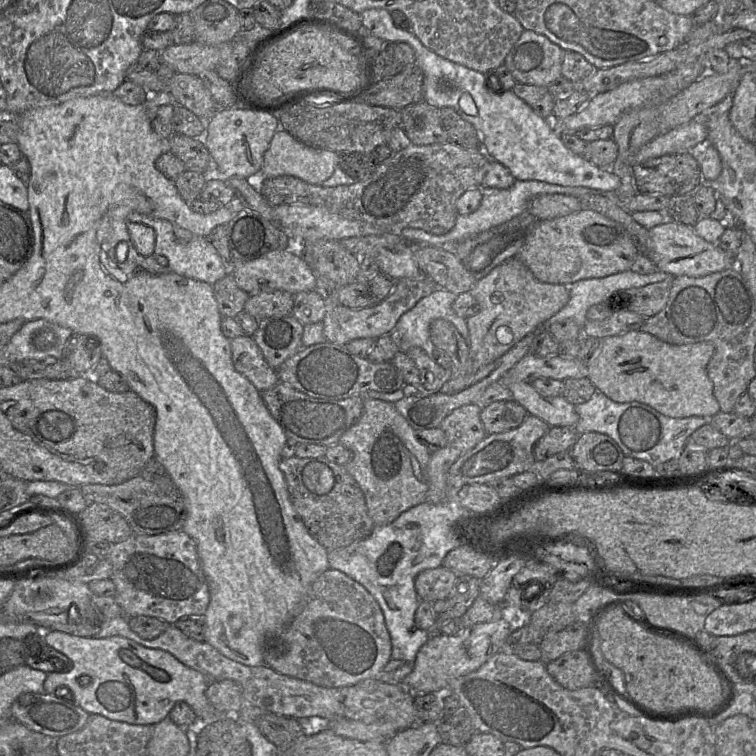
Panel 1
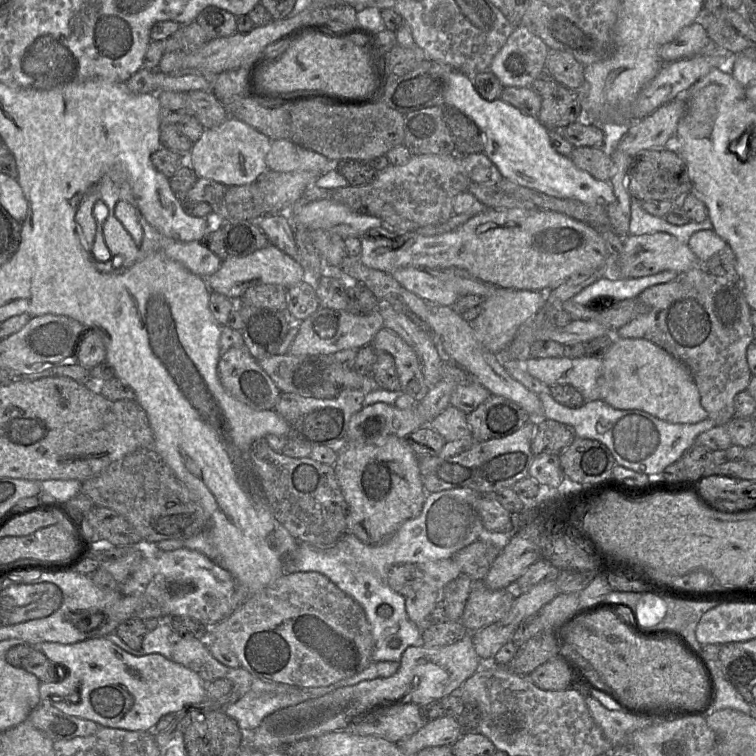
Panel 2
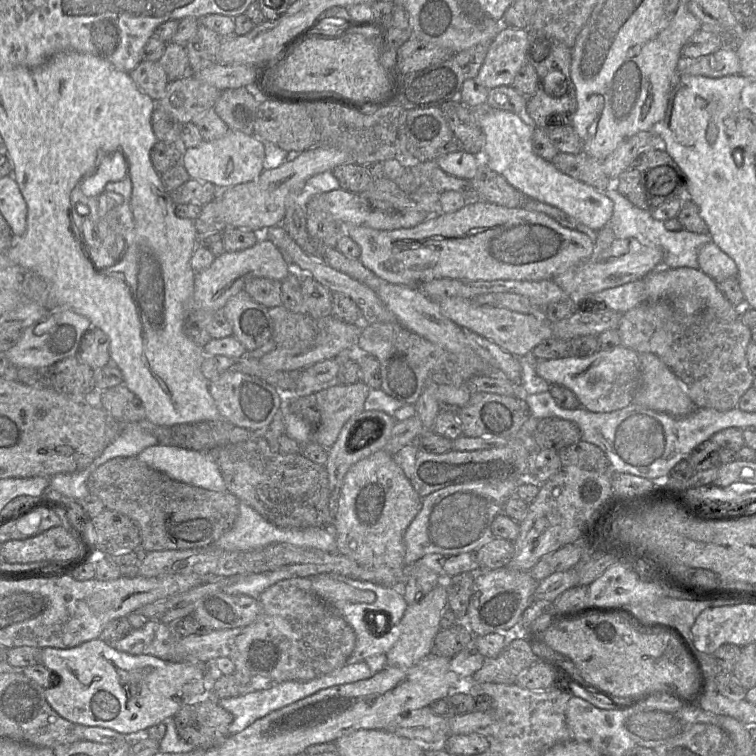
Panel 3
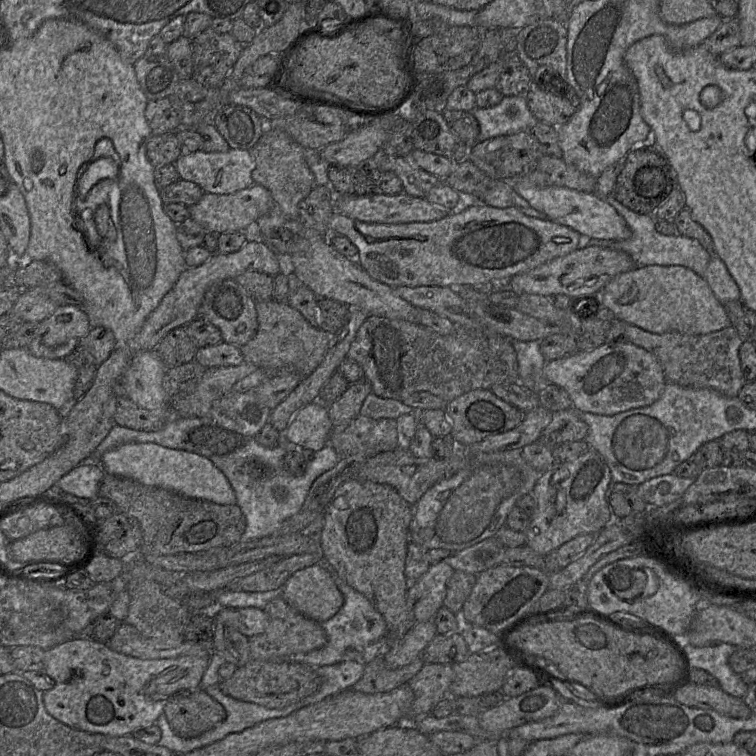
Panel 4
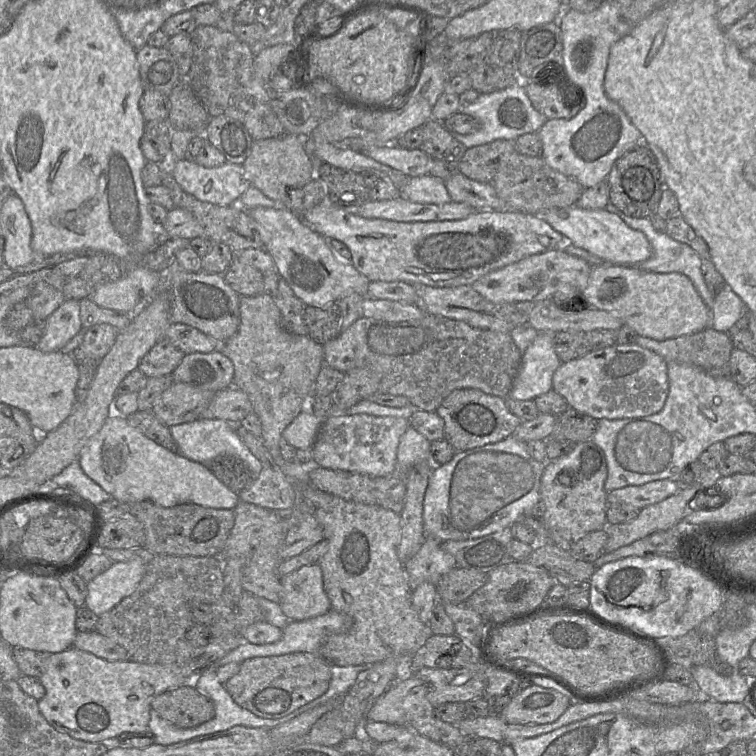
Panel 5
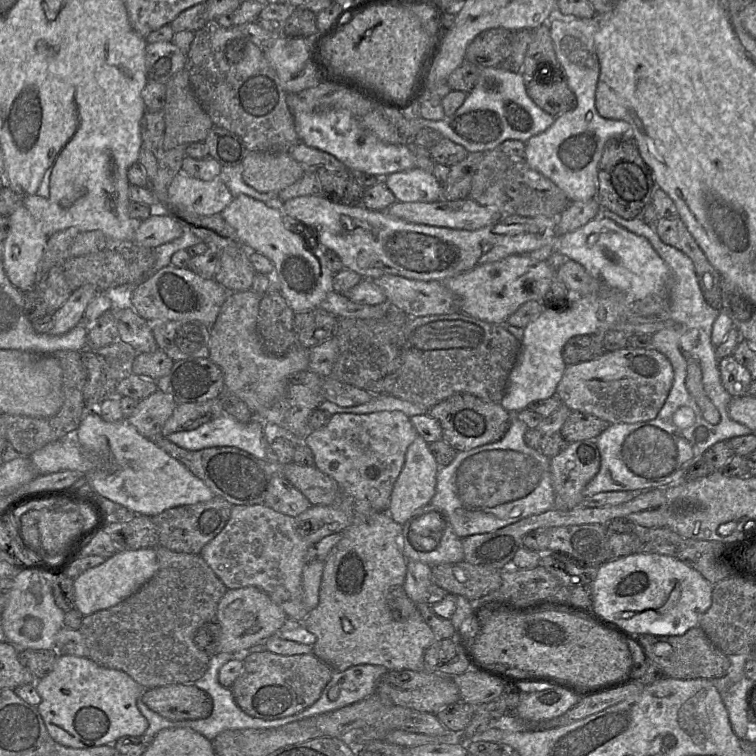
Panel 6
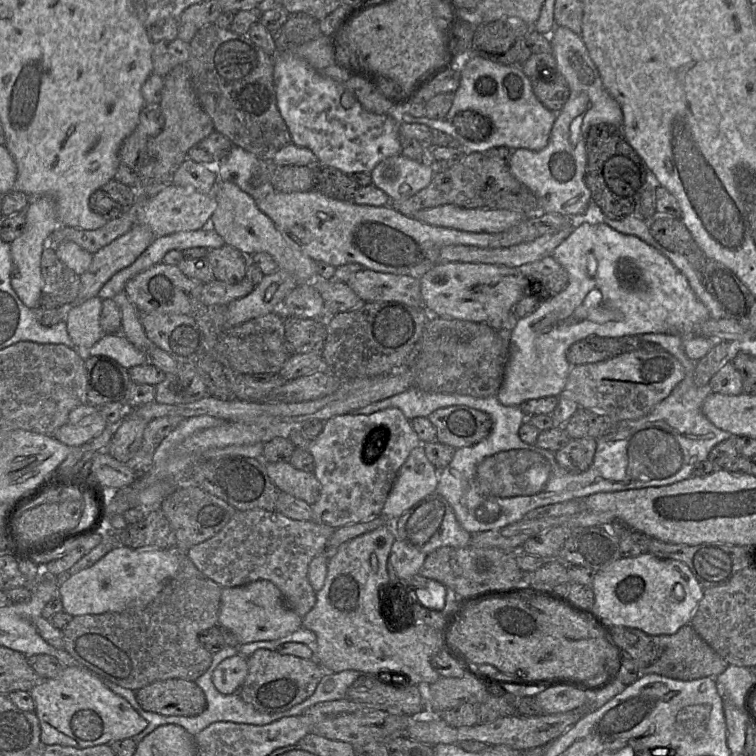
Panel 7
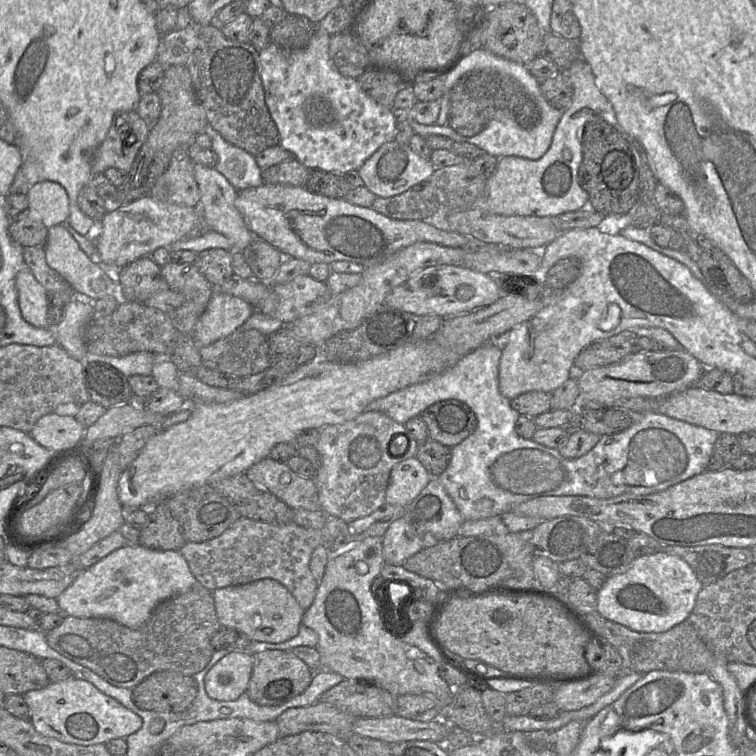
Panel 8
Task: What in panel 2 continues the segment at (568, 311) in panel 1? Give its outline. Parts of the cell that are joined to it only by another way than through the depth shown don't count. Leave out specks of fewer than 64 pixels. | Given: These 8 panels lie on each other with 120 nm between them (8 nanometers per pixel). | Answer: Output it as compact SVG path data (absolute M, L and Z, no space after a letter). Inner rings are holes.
M666 270L640 278L618 280L600 278L576 294L572 300L586 307L591 307L590 304L594 301L601 303L605 308L626 299L637 298L644 290L658 284L671 282L677 275L678 273L675 271Z

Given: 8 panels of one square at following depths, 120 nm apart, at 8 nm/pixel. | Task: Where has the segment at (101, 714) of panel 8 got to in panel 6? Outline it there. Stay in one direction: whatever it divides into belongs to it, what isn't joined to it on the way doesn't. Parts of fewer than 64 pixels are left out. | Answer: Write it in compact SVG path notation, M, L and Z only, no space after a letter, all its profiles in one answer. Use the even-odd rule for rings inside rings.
M59 654L53 669L40 679L35 688L41 697L37 706L49 735L59 744L72 748L114 745L123 736L142 736L148 721L137 707L137 698L145 688L126 672L105 667L87 656Z

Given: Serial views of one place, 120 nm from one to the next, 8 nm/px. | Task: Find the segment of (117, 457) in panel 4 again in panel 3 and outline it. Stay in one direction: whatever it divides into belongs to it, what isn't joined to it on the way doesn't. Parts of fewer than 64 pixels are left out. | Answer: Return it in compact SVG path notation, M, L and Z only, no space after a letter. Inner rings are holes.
M158 443L145 448L136 457L173 480L211 491L227 491L209 452Z

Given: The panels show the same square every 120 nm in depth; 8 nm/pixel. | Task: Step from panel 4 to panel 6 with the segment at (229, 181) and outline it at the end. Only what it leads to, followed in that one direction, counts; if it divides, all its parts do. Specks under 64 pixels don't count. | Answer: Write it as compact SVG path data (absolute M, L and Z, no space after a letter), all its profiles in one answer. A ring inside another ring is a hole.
M181 170L168 186L167 195L170 206L185 208L202 216L220 213L234 197L220 175L204 181Z

